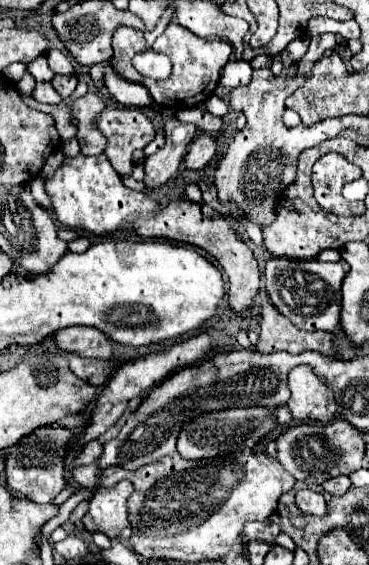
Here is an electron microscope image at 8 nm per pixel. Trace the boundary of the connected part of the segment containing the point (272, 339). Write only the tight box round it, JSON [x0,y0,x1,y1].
[255,297,339,357]

